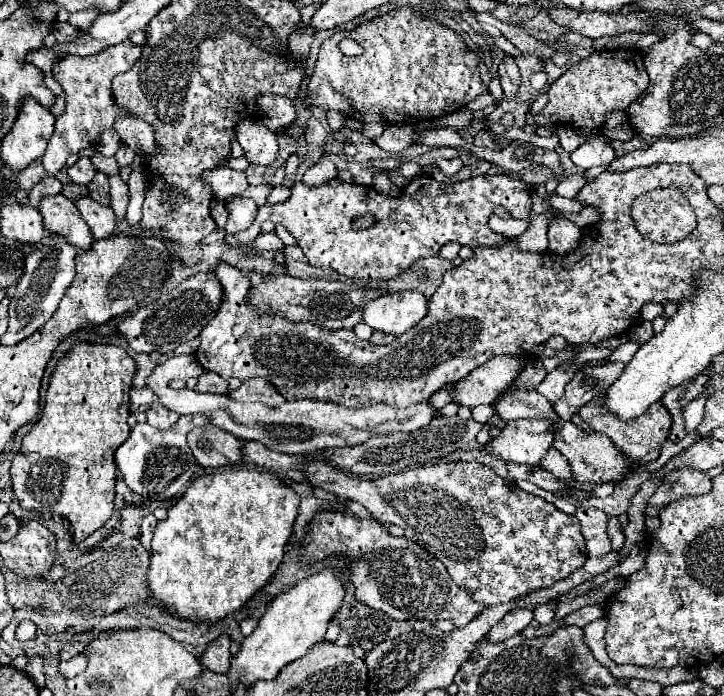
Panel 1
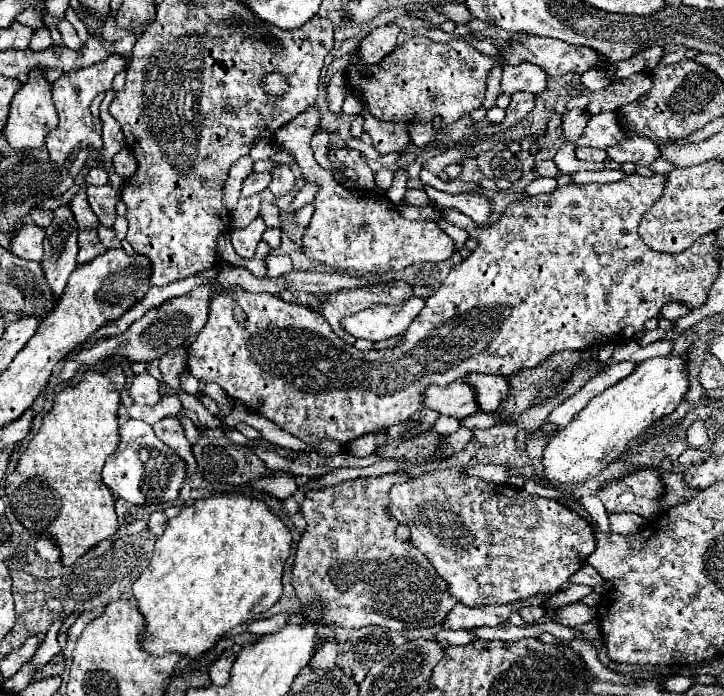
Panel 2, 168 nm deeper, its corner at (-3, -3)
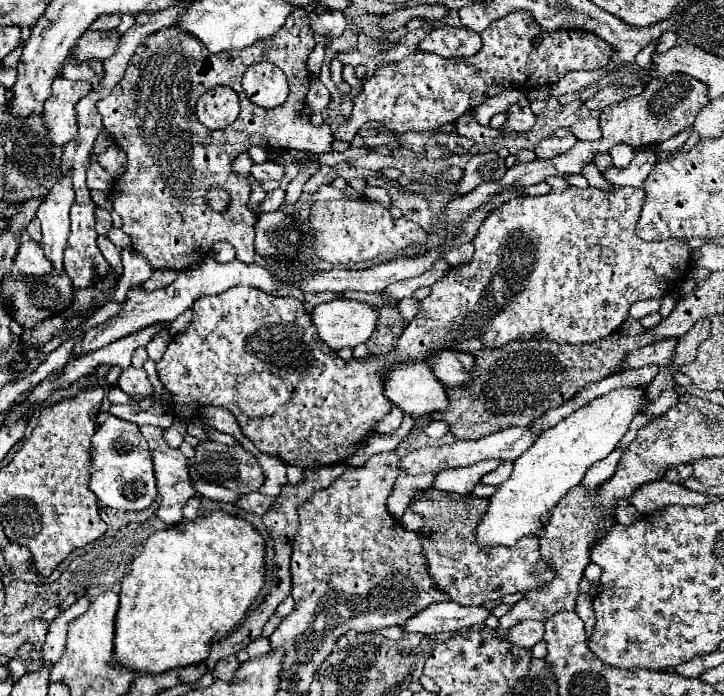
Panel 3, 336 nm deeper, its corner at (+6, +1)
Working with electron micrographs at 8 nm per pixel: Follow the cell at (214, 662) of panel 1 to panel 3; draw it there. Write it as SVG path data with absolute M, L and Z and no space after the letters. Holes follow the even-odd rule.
M228 656L228 658L218 660L218 664L216 664L214 670L212 670L212 676L218 678L218 680L230 680L236 668L238 668L238 660L236 660L236 656Z

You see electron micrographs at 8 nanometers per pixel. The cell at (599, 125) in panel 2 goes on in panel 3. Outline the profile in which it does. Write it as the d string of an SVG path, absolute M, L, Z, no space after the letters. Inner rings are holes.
M558 128L556 132L552 132L550 136L546 136L536 148L536 156L546 160L546 158L552 158L552 156L558 156L558 154L564 154L566 150L570 150L574 144L578 142L578 138L572 134L570 128Z

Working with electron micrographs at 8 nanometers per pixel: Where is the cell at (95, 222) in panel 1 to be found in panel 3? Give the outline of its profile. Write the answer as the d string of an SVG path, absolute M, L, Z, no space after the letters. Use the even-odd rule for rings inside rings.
M98 236L98 248L102 250L102 256L106 258L106 262L118 272L122 274L122 262L120 262L120 248L114 246L106 236Z

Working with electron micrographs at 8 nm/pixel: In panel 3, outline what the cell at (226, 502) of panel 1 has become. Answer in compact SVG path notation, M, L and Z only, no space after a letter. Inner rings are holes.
M212 510L196 520L152 534L144 544L144 552L128 568L134 570L126 570L122 576L114 662L136 672L166 672L206 660L212 642L240 624L266 584L266 542L248 520L224 510Z

